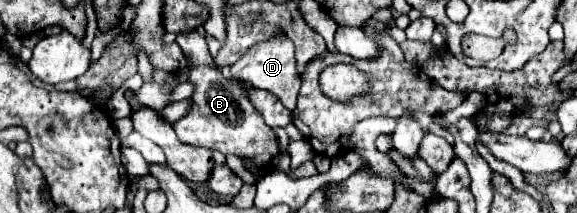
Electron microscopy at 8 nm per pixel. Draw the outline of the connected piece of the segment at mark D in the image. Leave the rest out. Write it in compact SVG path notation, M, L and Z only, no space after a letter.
M276 32L276 36L250 46L242 58L230 66L232 76L250 82L256 88L264 88L268 92L272 92L274 96L278 96L278 100L288 108L294 110L296 108L296 96L298 96L298 88L300 88L300 76L296 70L296 60L294 60L294 44L292 40L288 40L288 36L284 32Z

